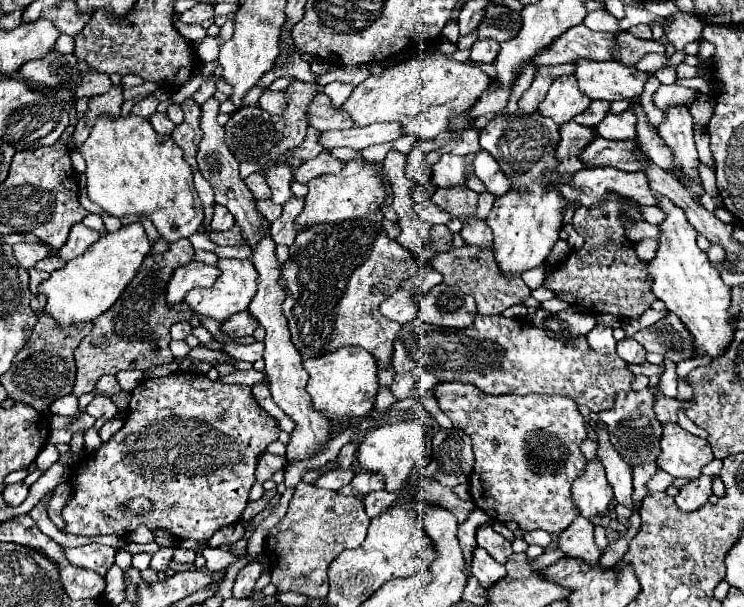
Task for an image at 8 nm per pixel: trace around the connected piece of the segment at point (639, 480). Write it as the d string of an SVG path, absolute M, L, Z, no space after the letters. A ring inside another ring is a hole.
M651 462L651 464L643 464L643 466L637 466L634 468L633 476L633 488L635 500L637 500L637 506L641 506L641 498L647 495L645 484L656 474L657 464Z

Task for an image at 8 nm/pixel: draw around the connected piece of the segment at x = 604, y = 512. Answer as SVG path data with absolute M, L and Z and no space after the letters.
M587 462L583 476L573 482L571 488L573 504L577 506L579 514L587 520L597 516L609 516L609 506L615 500L613 490L605 478L605 468L601 462Z

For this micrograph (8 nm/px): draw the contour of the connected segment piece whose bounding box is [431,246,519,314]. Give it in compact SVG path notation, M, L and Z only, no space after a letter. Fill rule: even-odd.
M471 246L451 248L449 252L441 252L431 260L431 266L443 274L443 282L459 288L465 294L471 294L477 304L479 314L501 314L505 308L519 304L519 280L517 278L501 278L497 274L497 266L493 266L493 252L479 250Z

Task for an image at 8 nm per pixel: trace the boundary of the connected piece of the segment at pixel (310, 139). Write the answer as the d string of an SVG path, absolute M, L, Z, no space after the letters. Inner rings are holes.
M309 126L303 144L297 146L297 148L293 148L293 150L291 150L291 156L293 156L295 160L299 160L299 162L305 162L305 160L315 158L319 152L323 152L321 146L317 144L317 134L319 134L319 132L315 132L315 130Z

